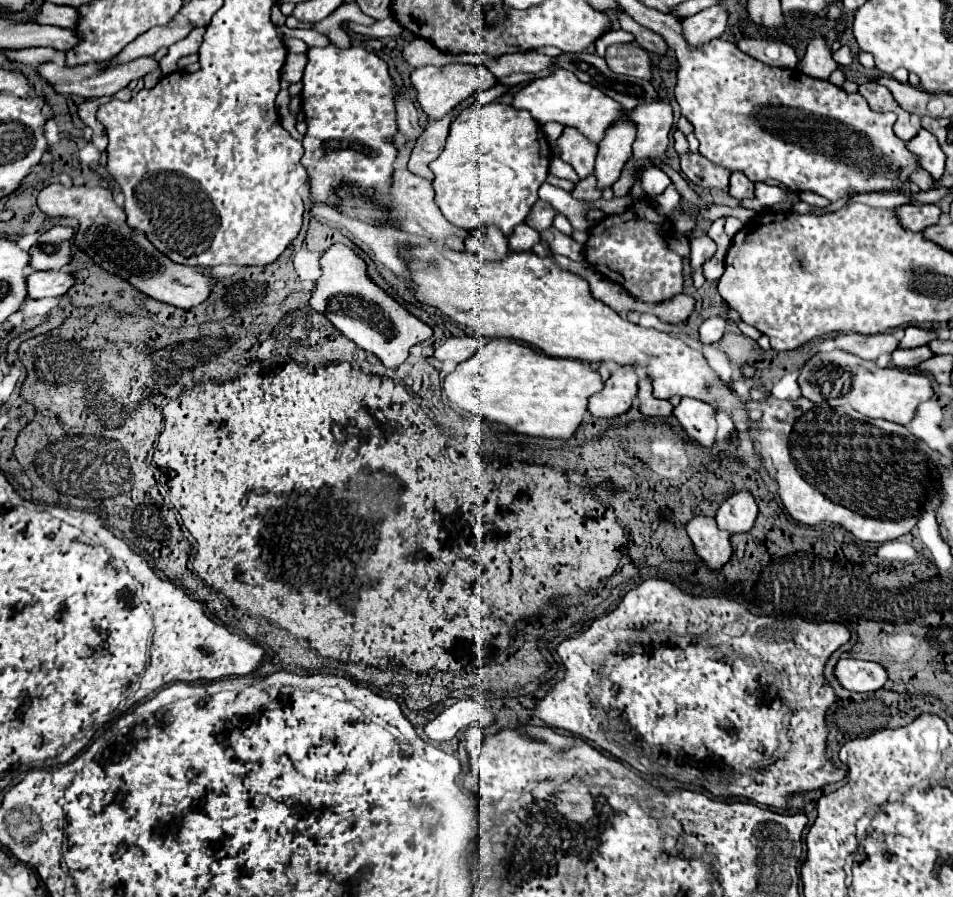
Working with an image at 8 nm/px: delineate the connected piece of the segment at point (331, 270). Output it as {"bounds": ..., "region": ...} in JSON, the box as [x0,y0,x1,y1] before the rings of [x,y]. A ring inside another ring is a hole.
{"bounds":[310,244,432,368],"region":[[[334,244],[322,258],[322,278],[316,284],[316,296],[310,298],[314,310],[326,314],[326,318],[360,348],[376,354],[384,366],[398,368],[406,358],[408,350],[432,338],[432,328],[404,310],[394,298],[380,290],[366,274],[364,260],[344,244]]]}

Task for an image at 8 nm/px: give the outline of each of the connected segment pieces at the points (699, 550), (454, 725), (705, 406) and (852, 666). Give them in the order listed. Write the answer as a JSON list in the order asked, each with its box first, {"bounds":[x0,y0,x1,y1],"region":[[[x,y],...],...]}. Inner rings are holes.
[{"bounds":[686,516,732,568],"region":[[[694,516],[686,524],[686,532],[694,542],[696,554],[710,568],[722,568],[732,556],[730,534],[716,526],[714,516]]]},{"bounds":[426,700,496,742],"region":[[[462,700],[450,706],[448,710],[444,710],[432,722],[428,722],[426,734],[434,742],[444,742],[444,740],[452,740],[458,734],[458,730],[466,726],[476,724],[478,728],[486,730],[488,726],[494,724],[494,720],[496,716],[490,710],[486,710],[478,700]]]},{"bounds":[674,398,716,446],"region":[[[682,398],[674,408],[674,416],[684,426],[684,430],[698,440],[702,446],[712,446],[716,438],[716,408],[708,402]]]},{"bounds":[836,658,888,692],"region":[[[840,658],[836,678],[846,690],[876,692],[888,682],[888,672],[878,662],[862,662],[856,658]]]}]

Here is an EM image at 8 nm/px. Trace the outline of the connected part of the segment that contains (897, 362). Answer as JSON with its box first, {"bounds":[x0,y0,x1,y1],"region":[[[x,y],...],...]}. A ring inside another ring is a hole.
{"bounds":[892,346,936,368],"region":[[[920,346],[920,348],[912,348],[912,350],[904,350],[904,348],[896,348],[892,352],[892,362],[898,368],[918,368],[920,362],[928,360],[936,356],[928,346]]]}

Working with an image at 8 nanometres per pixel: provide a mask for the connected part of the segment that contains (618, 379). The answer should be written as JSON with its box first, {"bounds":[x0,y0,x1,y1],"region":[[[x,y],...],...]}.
{"bounds":[588,366,638,418],"region":[[[620,366],[616,368],[610,378],[604,382],[604,388],[590,396],[588,410],[592,416],[598,418],[612,418],[624,414],[638,392],[638,376],[634,366]]]}

